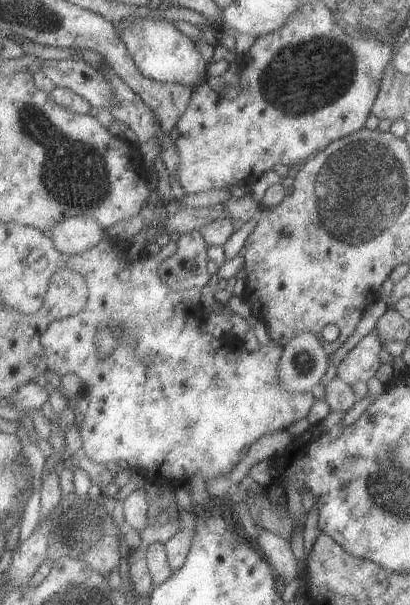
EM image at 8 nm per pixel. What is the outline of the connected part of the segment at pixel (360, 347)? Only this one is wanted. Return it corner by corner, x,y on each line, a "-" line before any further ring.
374,328
337,366
338,377
351,385
369,381
377,373
378,355
384,346

